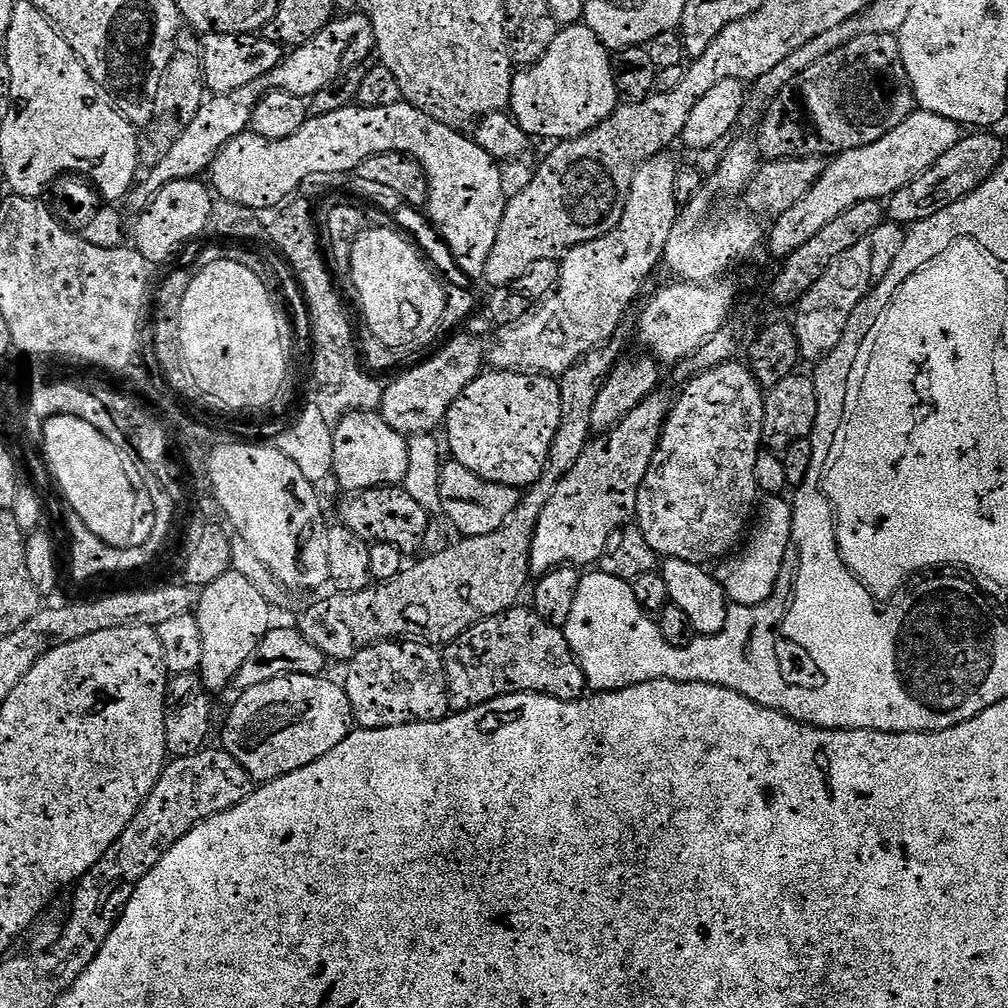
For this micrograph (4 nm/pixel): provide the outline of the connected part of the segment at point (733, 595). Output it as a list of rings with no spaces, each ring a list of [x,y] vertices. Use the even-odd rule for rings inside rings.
[[[765,495],[759,501],[758,515],[755,517],[754,524],[757,524],[757,528],[751,529],[746,543],[739,549],[740,556],[733,555],[731,559],[724,562],[729,564],[719,565],[721,568],[720,572],[718,571],[718,579],[725,595],[733,605],[757,606],[769,600],[771,592],[775,590],[775,583],[778,582],[779,571],[786,567],[787,560],[784,559],[787,556],[789,559],[790,556],[792,505],[783,495]]]

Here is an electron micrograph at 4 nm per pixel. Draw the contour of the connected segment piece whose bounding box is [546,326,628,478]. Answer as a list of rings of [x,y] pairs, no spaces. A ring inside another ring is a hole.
[[[624,326],[617,328],[616,335],[607,344],[597,351],[588,353],[583,360],[578,361],[574,367],[566,370],[564,375],[559,377],[562,418],[558,426],[558,434],[554,434],[554,442],[548,455],[546,472],[549,477],[551,475],[552,478],[565,476],[574,466],[574,462],[578,462],[578,458],[583,454],[588,441],[593,439],[592,411],[594,410],[594,402],[598,402],[598,394],[602,390],[602,386],[617,367],[618,361],[621,359],[619,356],[623,354],[624,347],[628,344],[626,328]]]

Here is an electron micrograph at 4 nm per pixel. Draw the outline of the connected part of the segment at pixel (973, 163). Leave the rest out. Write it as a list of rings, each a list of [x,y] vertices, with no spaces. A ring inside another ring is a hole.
[[[976,130],[965,135],[959,142],[942,156],[930,170],[926,170],[917,180],[912,180],[902,190],[889,196],[886,201],[886,216],[891,223],[911,226],[926,218],[934,218],[942,210],[954,206],[962,198],[970,195],[975,188],[980,188],[996,173],[998,166],[1006,158],[1004,144],[992,130]]]

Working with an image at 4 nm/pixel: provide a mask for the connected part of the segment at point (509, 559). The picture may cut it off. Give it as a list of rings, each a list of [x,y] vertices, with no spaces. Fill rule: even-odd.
[[[537,482],[523,493],[514,514],[510,514],[498,530],[457,539],[453,548],[444,548],[433,556],[423,557],[424,568],[432,572],[432,588],[436,588],[436,596],[432,596],[428,608],[432,608],[432,616],[440,616],[440,636],[452,632],[452,637],[459,640],[465,630],[478,622],[517,607],[519,600],[516,599],[523,594],[528,580],[530,584],[530,546],[549,495],[549,485]]]

